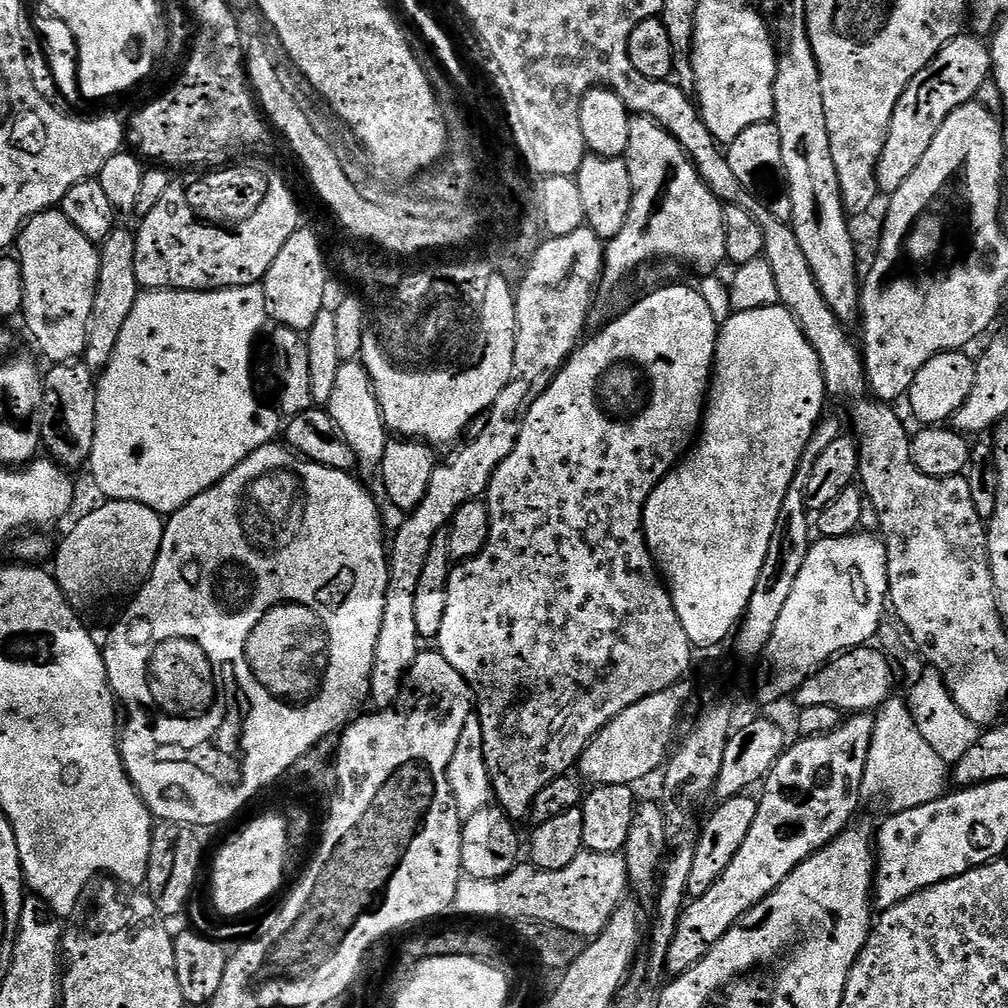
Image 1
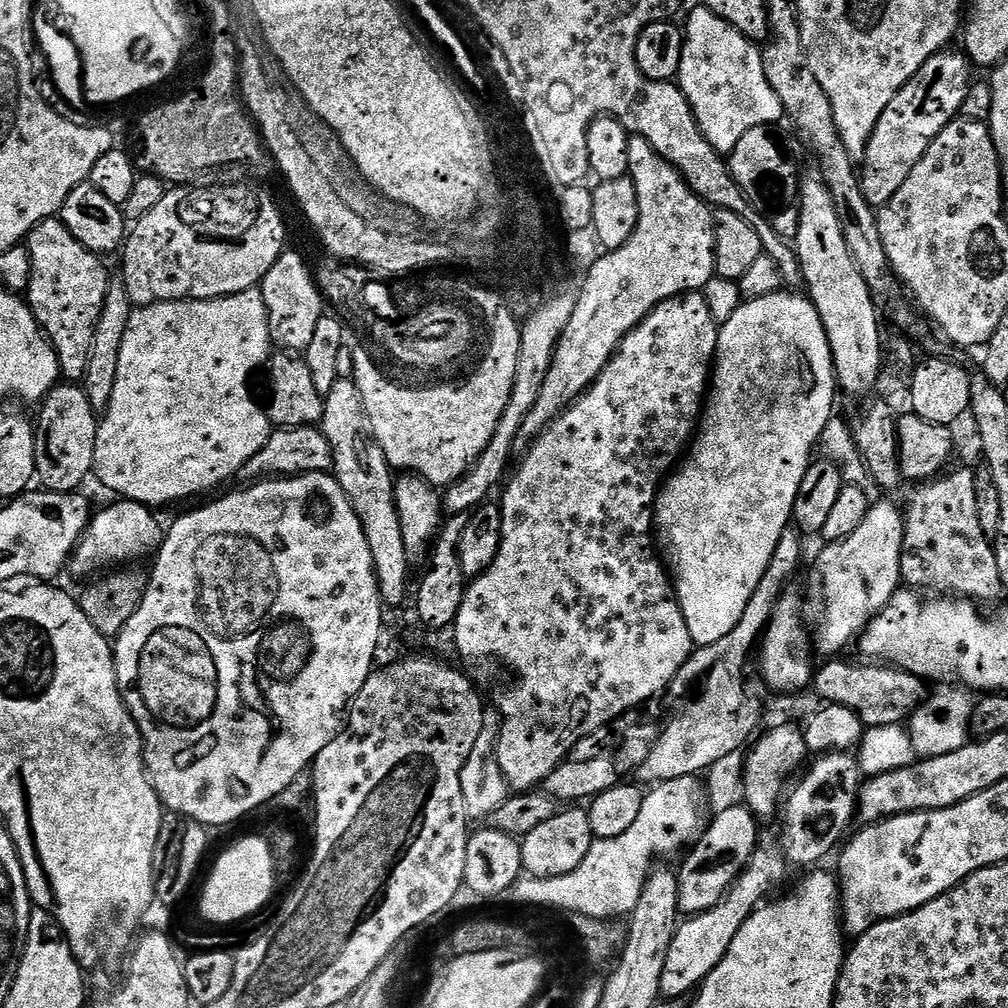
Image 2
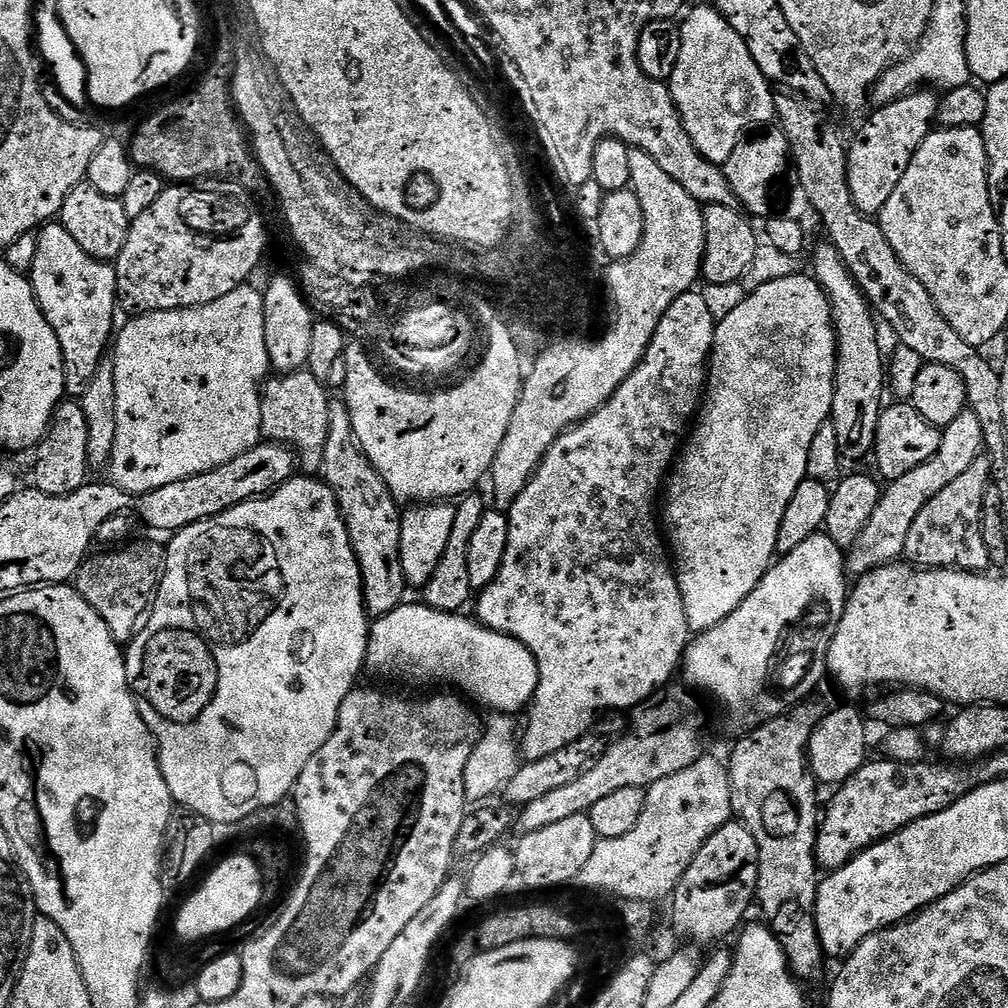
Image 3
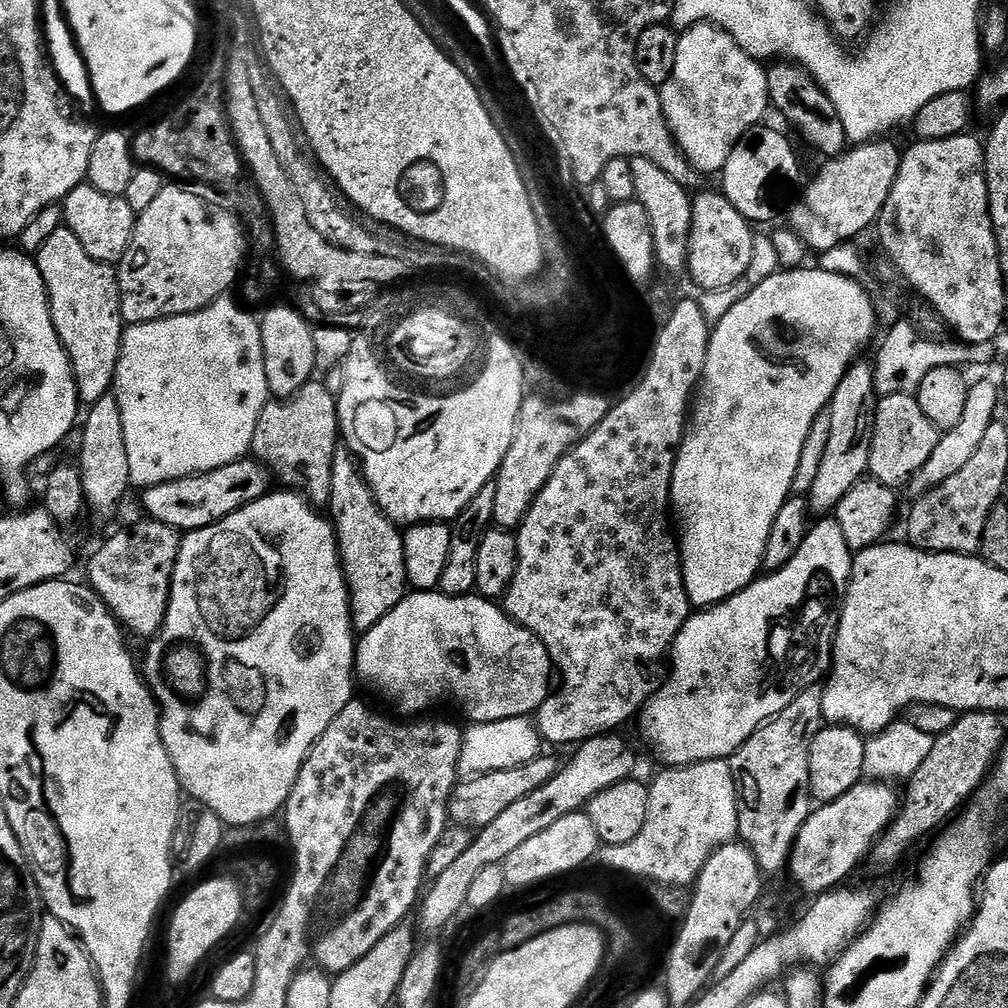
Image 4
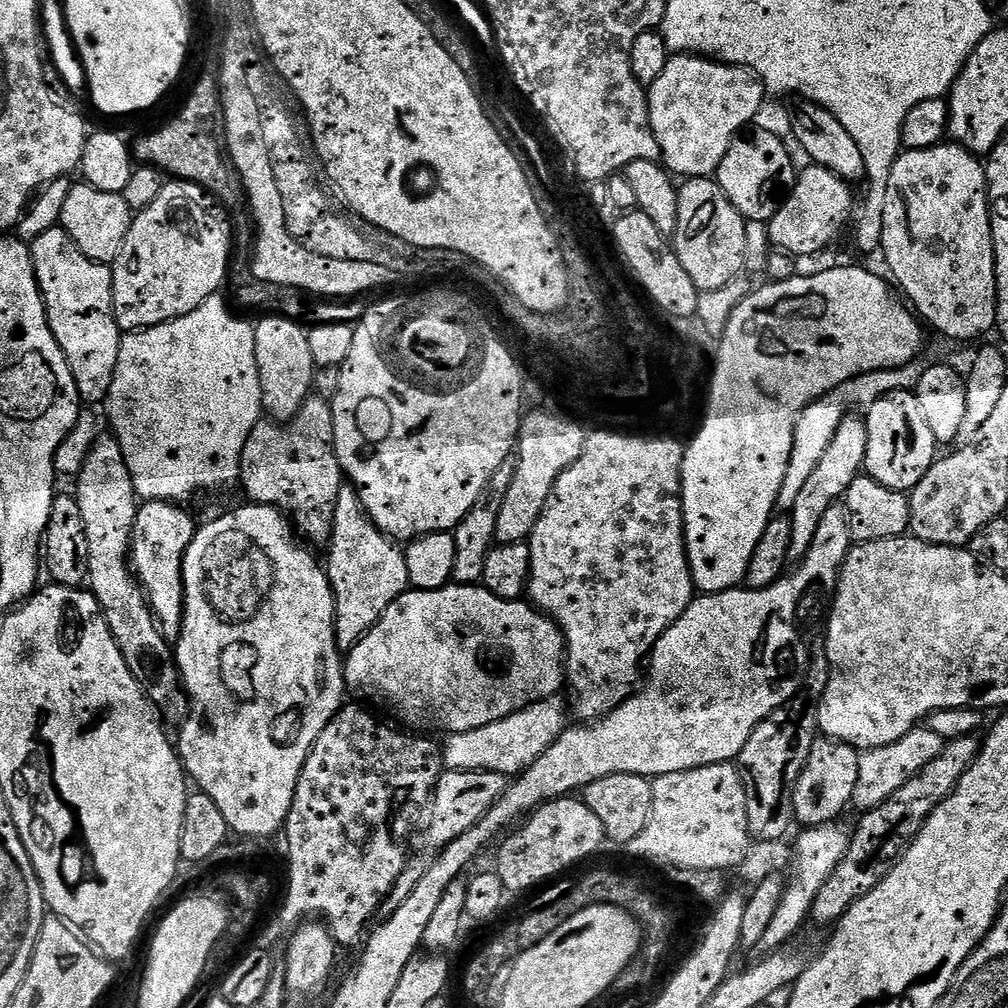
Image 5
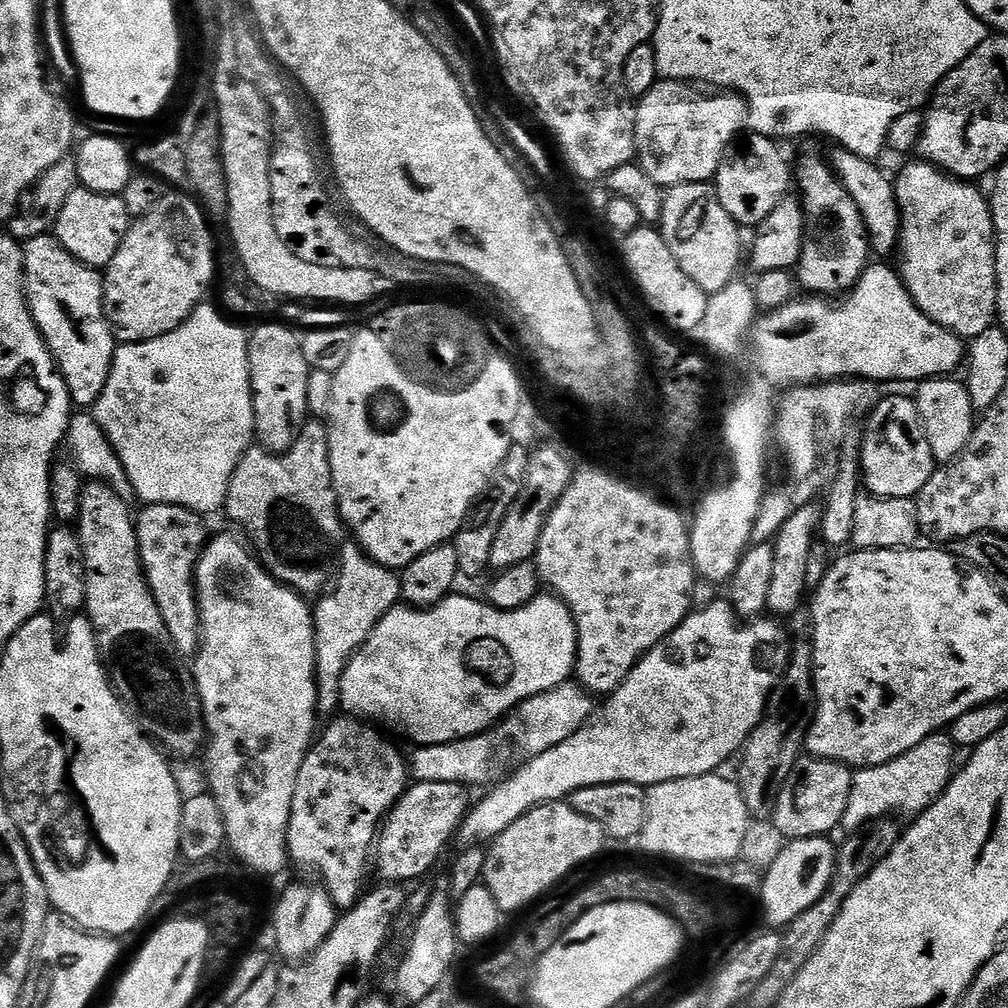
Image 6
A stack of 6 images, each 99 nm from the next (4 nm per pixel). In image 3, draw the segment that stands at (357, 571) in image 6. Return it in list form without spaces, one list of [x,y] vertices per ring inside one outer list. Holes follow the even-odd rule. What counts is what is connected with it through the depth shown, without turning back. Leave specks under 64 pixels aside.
[[[343,399],[330,403],[330,430],[326,434],[326,450],[319,475],[336,496],[358,566],[364,587],[364,607],[369,617],[379,618],[390,614],[398,605],[405,603],[406,585],[400,561],[400,517],[401,509],[390,494],[386,482],[374,470],[370,458],[356,441],[354,426]]]

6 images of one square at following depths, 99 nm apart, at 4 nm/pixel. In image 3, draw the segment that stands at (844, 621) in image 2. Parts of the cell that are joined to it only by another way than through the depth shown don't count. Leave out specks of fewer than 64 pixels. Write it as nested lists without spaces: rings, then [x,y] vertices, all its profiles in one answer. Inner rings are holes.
[[[971,410],[958,414],[954,422],[942,429],[940,448],[934,458],[926,458],[922,466],[914,466],[910,474],[902,474],[902,478],[891,481],[883,489],[874,514],[870,514],[870,522],[866,522],[862,534],[856,539],[856,545],[847,553],[847,571],[859,578],[884,564],[899,561],[904,556],[906,534],[910,534],[910,526],[914,526],[914,518],[918,518],[922,506],[926,506],[930,498],[942,494],[942,490],[946,490],[950,482],[956,481],[974,463],[974,458],[978,458],[984,451],[984,435],[978,414]]]

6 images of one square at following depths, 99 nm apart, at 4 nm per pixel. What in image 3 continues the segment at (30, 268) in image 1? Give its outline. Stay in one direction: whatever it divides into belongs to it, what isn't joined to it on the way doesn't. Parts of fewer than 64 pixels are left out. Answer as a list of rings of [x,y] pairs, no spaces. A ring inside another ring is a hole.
[[[49,222],[39,229],[38,254],[34,254],[34,266],[30,273],[30,279],[42,314],[46,318],[46,322],[50,322],[50,326],[62,346],[67,395],[79,398],[86,390],[86,386],[90,386],[90,380],[94,378],[101,360],[105,359],[110,348],[110,341],[114,336],[112,323],[116,320],[116,312],[118,313],[115,267],[111,263],[96,260],[90,254],[86,254],[86,250],[82,250],[82,246],[78,246],[78,242],[74,242],[74,238],[70,238],[70,234],[66,234],[66,230],[59,222]]]

